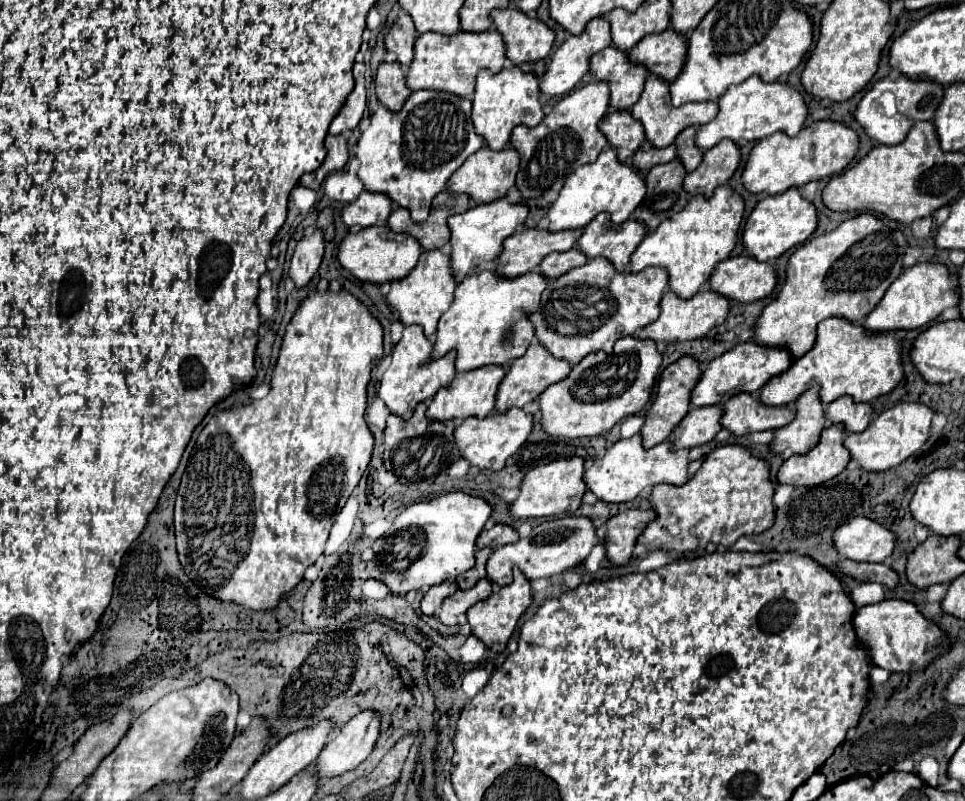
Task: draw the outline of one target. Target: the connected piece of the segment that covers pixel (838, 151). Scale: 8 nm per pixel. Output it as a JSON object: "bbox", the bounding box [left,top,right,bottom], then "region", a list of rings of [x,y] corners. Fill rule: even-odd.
{"bbox":[743,120,859,194],"region":[[[833,120],[815,122],[809,128],[803,128],[795,138],[787,138],[787,134],[771,134],[751,150],[743,172],[743,184],[753,194],[781,194],[791,186],[805,186],[811,180],[821,180],[841,172],[855,158],[857,150],[859,134]]]}

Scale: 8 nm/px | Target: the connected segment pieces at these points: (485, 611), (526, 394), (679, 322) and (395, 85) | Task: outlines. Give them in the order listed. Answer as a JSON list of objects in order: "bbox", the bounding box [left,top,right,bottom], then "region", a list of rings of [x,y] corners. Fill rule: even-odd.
[{"bbox":[467,570,533,652],"region":[[[515,570],[513,582],[509,586],[499,588],[495,594],[491,594],[483,602],[477,602],[475,606],[469,608],[467,618],[469,618],[469,624],[471,624],[471,632],[477,638],[481,638],[487,644],[487,648],[491,648],[495,652],[505,652],[507,642],[513,636],[513,630],[515,630],[519,618],[531,606],[531,602],[533,602],[531,584],[529,584],[527,578],[523,578],[523,574],[519,574],[519,570]]]},{"bbox":[495,342,571,412],"region":[[[535,342],[535,344],[531,344],[527,348],[527,352],[521,358],[517,358],[509,366],[503,382],[499,384],[495,408],[499,412],[505,412],[505,410],[509,410],[513,406],[523,408],[527,402],[535,400],[547,386],[551,386],[551,384],[567,378],[569,372],[571,372],[571,364],[569,362],[563,362],[561,358],[551,358],[551,354],[547,354],[547,350],[543,350],[543,346],[539,346],[539,342]]]},{"bbox":[639,290,729,342],"region":[[[701,290],[699,294],[695,294],[695,298],[679,298],[679,294],[671,294],[665,292],[663,300],[661,300],[661,314],[659,318],[645,326],[639,332],[639,338],[651,338],[655,342],[683,342],[683,340],[695,340],[695,338],[703,338],[711,328],[715,328],[717,324],[723,324],[725,318],[729,316],[729,300],[723,296],[713,294],[711,290]]]},{"bbox":[375,62,411,112],"region":[[[381,62],[377,68],[377,76],[375,76],[377,98],[383,106],[387,106],[393,112],[401,110],[403,102],[411,94],[403,78],[405,78],[405,70],[399,62]]]}]

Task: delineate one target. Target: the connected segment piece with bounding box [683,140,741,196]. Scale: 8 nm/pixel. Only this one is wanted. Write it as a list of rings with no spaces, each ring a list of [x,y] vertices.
[[[719,142],[711,150],[705,150],[703,162],[697,170],[689,172],[685,178],[685,190],[689,194],[713,194],[713,190],[725,184],[741,164],[741,150],[733,142]]]

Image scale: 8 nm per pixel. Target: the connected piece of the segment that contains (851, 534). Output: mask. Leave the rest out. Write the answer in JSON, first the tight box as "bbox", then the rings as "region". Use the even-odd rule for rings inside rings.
{"bbox":[835,516,897,562],"region":[[[857,516],[835,532],[835,548],[841,556],[857,562],[883,562],[895,550],[897,536],[883,524]]]}

